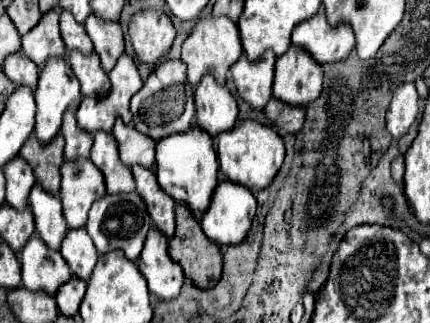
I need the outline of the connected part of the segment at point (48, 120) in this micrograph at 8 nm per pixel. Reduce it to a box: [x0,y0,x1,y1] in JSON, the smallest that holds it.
[34,61,82,145]

